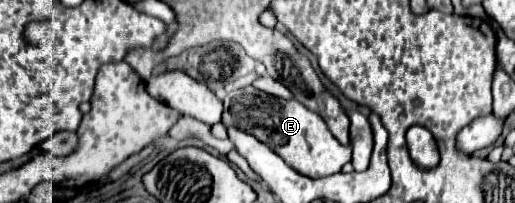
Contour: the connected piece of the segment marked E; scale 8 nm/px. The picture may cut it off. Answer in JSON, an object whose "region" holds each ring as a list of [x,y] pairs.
{"region":[[[243,87],[227,93],[223,99],[223,123],[239,127],[245,133],[255,135],[271,151],[275,151],[283,161],[305,177],[329,177],[341,171],[345,163],[351,161],[351,147],[341,145],[325,121],[311,109],[303,107],[295,99],[281,99],[267,95],[255,87]]]}

